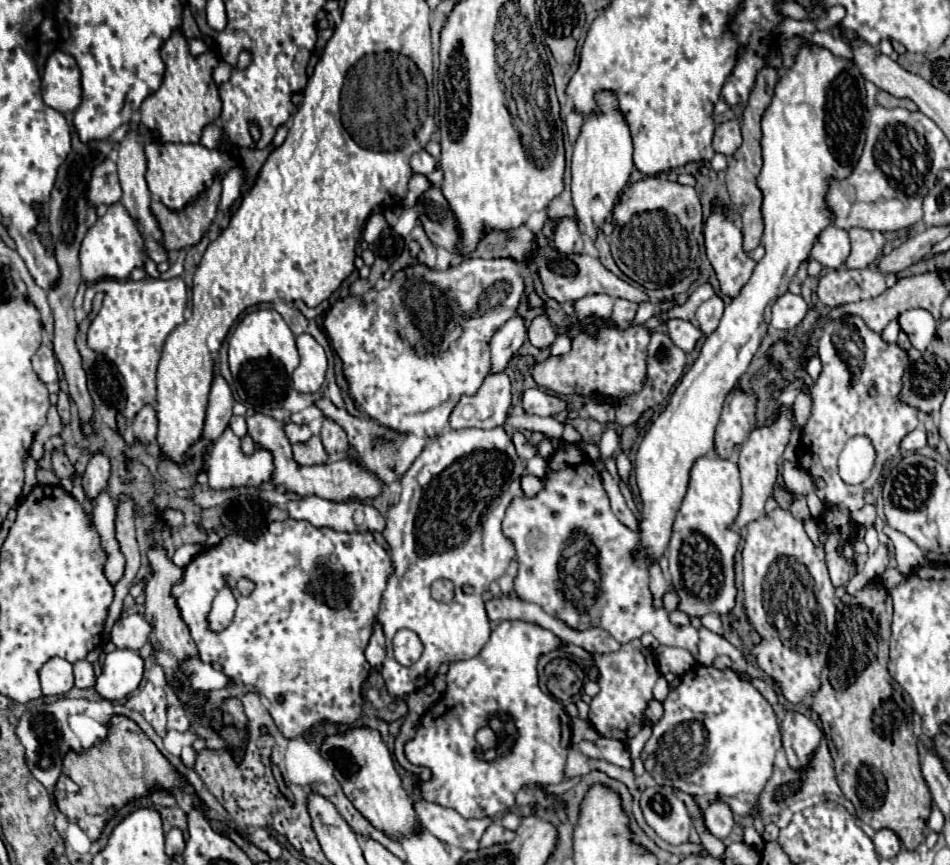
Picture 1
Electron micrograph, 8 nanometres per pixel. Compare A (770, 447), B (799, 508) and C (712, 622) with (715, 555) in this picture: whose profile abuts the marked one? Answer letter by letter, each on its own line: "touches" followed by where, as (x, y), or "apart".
A: touches (739, 499)
B: apart
C: touches (711, 613)

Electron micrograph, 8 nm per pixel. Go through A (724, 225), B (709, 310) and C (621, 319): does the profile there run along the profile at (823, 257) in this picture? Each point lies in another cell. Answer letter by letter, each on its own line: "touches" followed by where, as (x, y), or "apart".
A: apart
B: apart
C: apart

